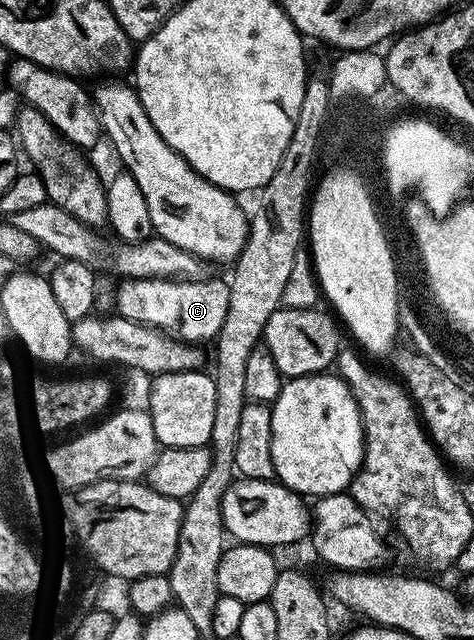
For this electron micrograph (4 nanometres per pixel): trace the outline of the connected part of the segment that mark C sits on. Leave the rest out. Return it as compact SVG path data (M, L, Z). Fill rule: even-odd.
M216 276L204 280L182 280L180 278L127 278L120 283L117 290L116 313L127 320L141 322L155 330L171 332L173 337L182 342L205 344L205 341L216 339L219 328L223 328L223 320L227 317L227 300L229 299L228 281L220 282Z

